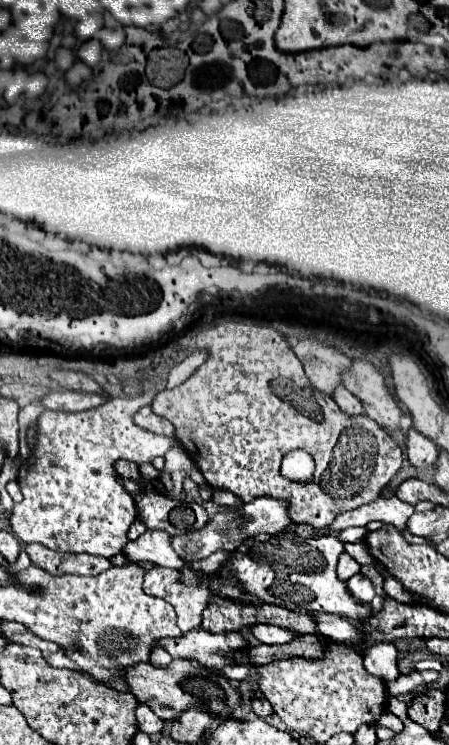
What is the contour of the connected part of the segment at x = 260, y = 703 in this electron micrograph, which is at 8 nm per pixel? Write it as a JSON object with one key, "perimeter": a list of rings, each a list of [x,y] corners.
{"perimeter":[[[255,698],[253,700],[253,712],[259,718],[267,718],[269,714],[273,714],[273,706],[269,706],[269,702],[265,698]]]}

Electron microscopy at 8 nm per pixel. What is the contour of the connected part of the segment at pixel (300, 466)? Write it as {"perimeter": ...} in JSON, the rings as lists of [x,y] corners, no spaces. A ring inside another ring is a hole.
{"perimeter":[[[293,450],[285,454],[281,462],[281,474],[289,480],[305,482],[313,476],[313,458],[309,458],[309,454],[303,450]]]}

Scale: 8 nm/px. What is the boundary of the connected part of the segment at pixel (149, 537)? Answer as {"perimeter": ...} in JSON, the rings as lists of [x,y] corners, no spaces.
{"perimeter":[[[147,530],[137,540],[129,540],[121,550],[129,562],[153,562],[157,566],[181,568],[183,560],[169,544],[169,534],[161,530]]]}

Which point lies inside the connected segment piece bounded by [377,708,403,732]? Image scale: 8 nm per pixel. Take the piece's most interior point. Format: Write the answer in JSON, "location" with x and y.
{"location":[388,719]}

